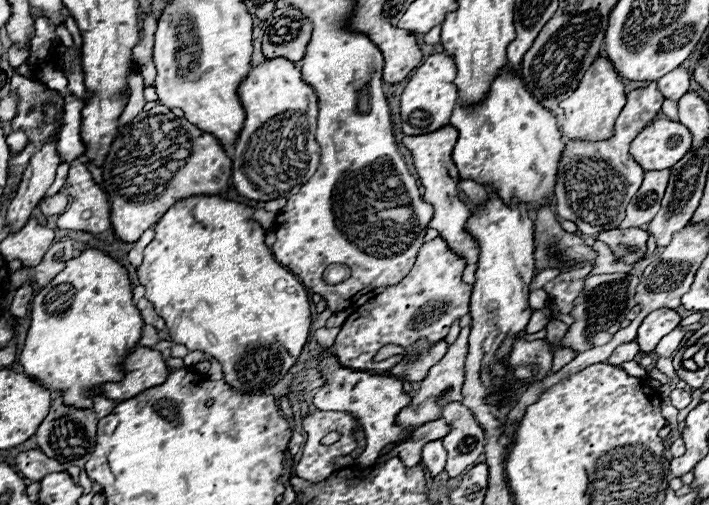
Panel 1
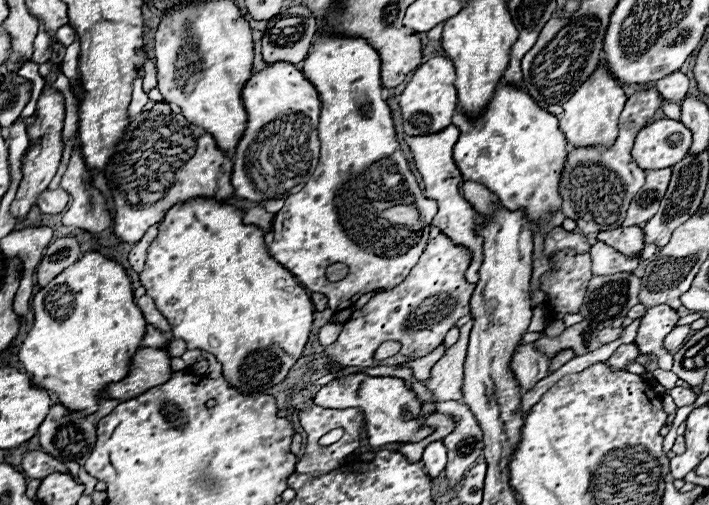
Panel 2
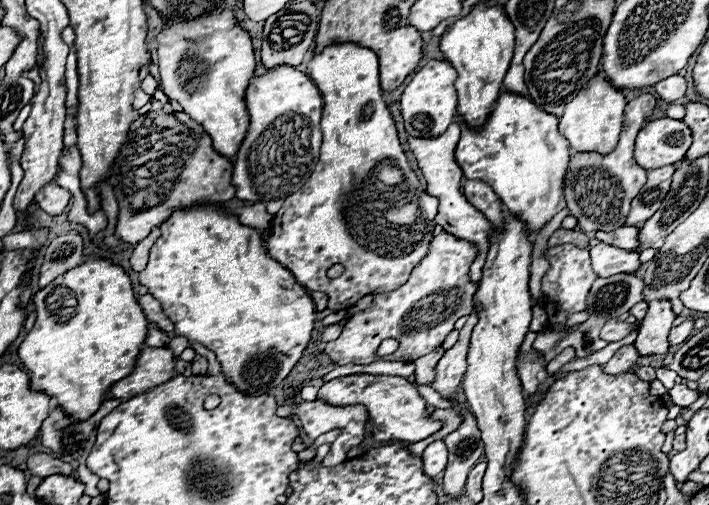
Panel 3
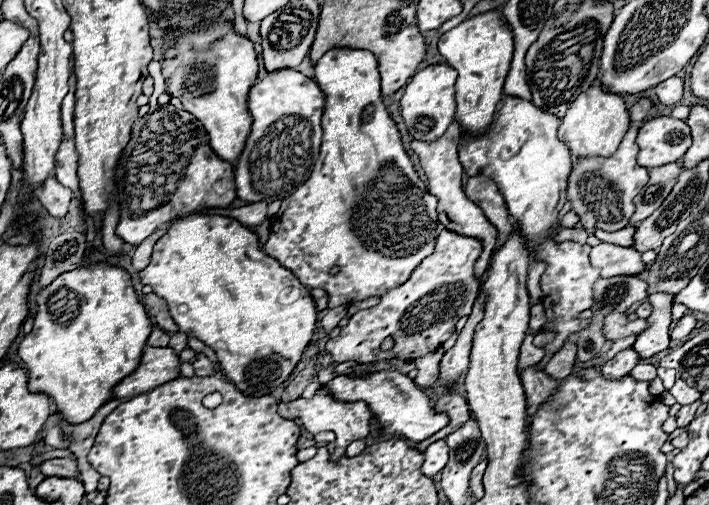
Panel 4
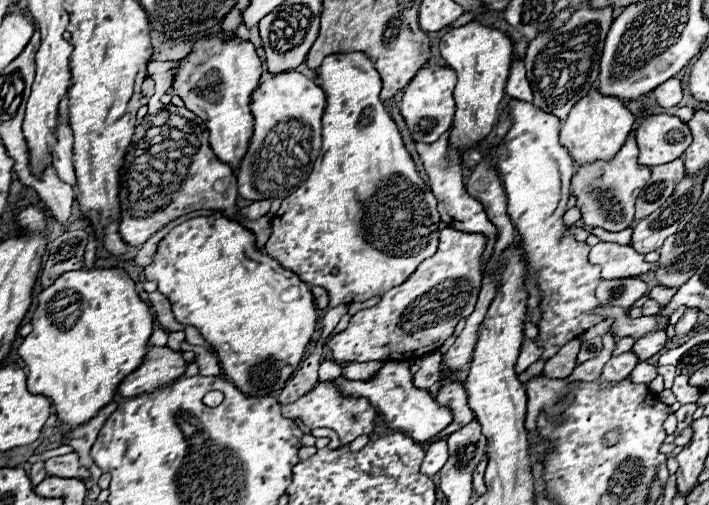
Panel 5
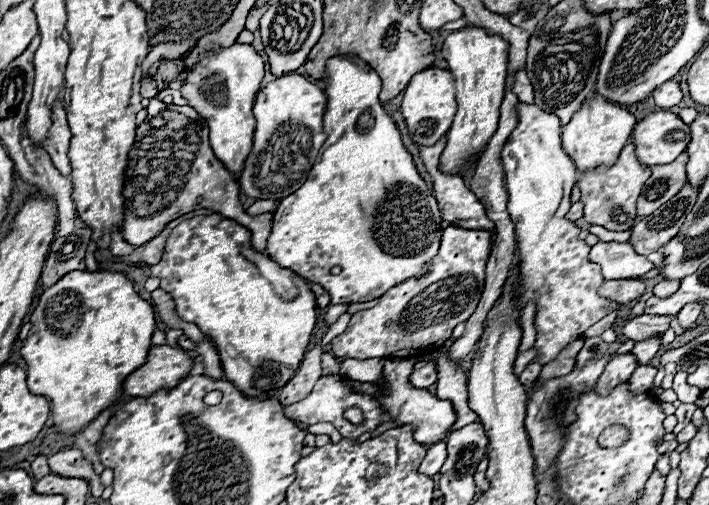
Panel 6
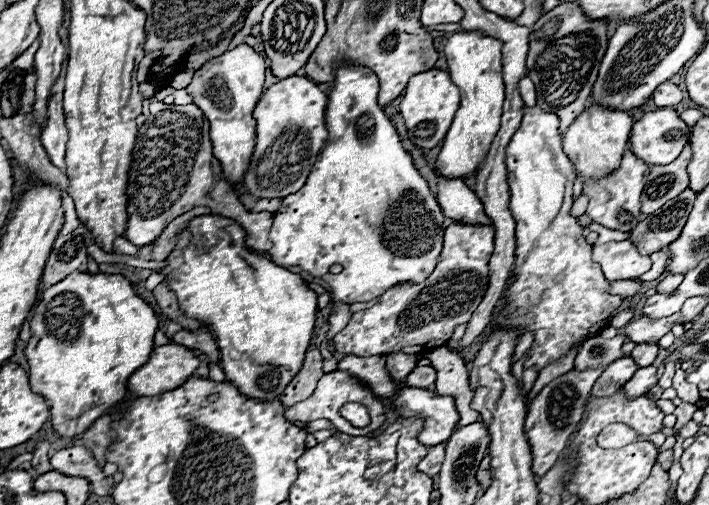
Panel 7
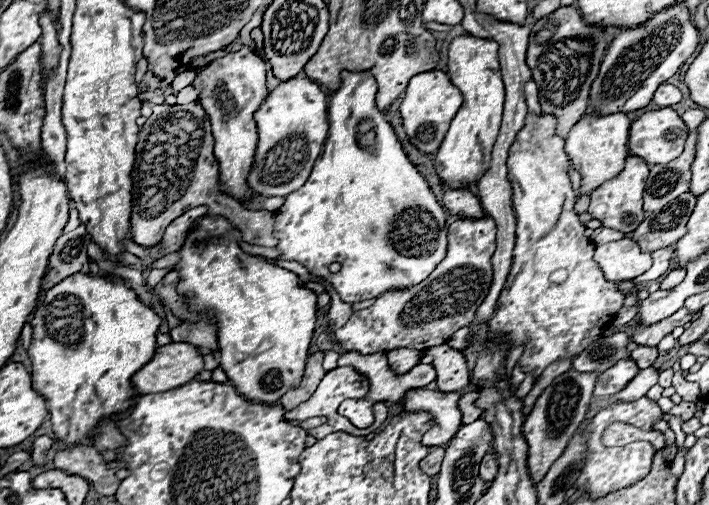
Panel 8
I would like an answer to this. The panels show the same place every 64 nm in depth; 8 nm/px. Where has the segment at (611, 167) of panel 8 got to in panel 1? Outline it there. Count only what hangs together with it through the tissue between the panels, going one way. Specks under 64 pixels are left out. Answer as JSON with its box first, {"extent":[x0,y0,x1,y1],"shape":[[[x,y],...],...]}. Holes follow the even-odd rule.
{"extent":[560,56,626,140],"shape":[[[598,56],[592,66],[584,72],[578,88],[560,102],[560,108],[564,110],[566,124],[562,126],[562,132],[568,138],[588,138],[588,140],[600,140],[612,136],[612,126],[620,114],[620,110],[626,104],[624,84],[620,76],[616,74],[612,62],[604,56]]]}

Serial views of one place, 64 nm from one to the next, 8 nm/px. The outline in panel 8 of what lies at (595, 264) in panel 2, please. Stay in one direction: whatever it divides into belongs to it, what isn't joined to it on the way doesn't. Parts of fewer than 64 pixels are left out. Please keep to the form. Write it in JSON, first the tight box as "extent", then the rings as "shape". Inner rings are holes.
{"extent":[594,238,652,280],"shape":[[[622,238],[596,248],[594,260],[600,264],[606,280],[634,280],[652,266],[650,254],[642,254],[632,238]]]}

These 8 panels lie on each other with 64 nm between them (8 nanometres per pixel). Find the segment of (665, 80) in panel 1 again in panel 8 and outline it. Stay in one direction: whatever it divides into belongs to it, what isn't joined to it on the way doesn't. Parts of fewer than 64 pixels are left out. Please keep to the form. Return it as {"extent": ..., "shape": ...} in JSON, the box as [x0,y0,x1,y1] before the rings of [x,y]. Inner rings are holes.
{"extent":[654,84,682,108],"shape":[[[662,84],[662,86],[658,86],[658,90],[656,90],[656,94],[654,94],[654,102],[656,102],[660,108],[678,104],[680,100],[682,100],[682,92],[680,92],[676,86],[672,86],[672,84]]]}

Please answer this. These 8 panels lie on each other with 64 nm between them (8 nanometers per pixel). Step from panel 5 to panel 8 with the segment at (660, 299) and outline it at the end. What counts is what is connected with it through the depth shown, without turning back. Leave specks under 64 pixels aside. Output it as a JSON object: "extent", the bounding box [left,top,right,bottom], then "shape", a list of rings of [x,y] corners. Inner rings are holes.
{"extent":[660,270,686,290],"shape":[[[672,270],[660,284],[660,290],[672,290],[674,286],[678,286],[686,276],[686,270]]]}

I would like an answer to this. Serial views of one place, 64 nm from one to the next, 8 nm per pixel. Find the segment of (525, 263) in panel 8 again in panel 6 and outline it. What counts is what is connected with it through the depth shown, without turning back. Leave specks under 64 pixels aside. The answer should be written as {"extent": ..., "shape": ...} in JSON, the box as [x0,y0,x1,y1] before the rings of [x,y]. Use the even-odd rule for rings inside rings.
{"extent":[502,102,616,364],"shape":[[[520,102],[516,110],[518,126],[502,148],[502,166],[510,196],[508,212],[516,224],[520,250],[520,306],[536,300],[534,326],[538,330],[538,338],[534,346],[538,356],[534,362],[548,364],[560,354],[560,350],[564,350],[564,346],[568,346],[568,342],[580,338],[582,332],[610,314],[616,304],[598,296],[598,288],[604,278],[600,274],[600,266],[588,260],[590,246],[578,240],[580,230],[574,230],[572,224],[556,224],[564,228],[548,230],[548,224],[554,226],[552,220],[564,198],[566,186],[572,190],[576,180],[574,162],[560,144],[560,120],[556,114],[548,114],[534,104]]]}

